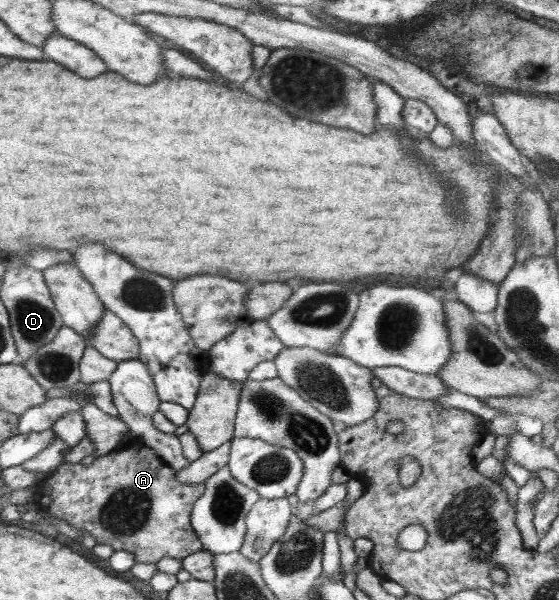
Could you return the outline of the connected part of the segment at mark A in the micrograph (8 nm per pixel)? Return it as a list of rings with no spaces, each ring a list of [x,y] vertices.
[[[132,437],[124,446],[105,456],[96,457],[89,466],[71,462],[61,464],[49,476],[37,481],[35,498],[47,513],[86,530],[95,538],[96,544],[109,544],[113,551],[126,550],[134,554],[136,562],[157,563],[164,556],[182,560],[188,554],[204,549],[190,521],[193,504],[204,493],[204,489],[198,485],[181,484],[175,474],[177,472],[165,464],[160,455]]]

